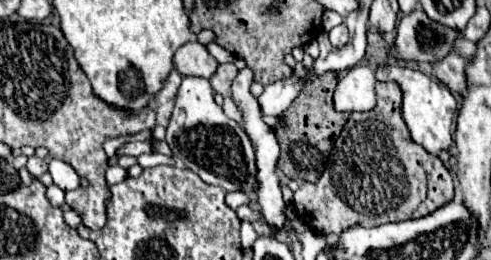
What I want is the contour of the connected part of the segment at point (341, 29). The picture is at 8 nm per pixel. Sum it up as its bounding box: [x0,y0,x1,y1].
[329,23,349,47]

